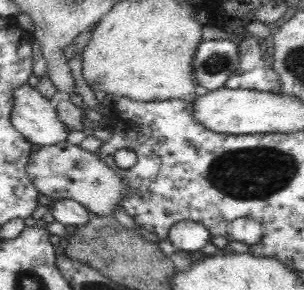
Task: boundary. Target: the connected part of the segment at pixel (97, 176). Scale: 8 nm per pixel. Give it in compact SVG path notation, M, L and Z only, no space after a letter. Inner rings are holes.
M66 142L41 146L30 152L26 164L26 177L40 195L48 197L52 203L60 200L74 200L87 208L90 214L115 217L114 212L128 200L130 189L98 155L86 151L80 145Z

